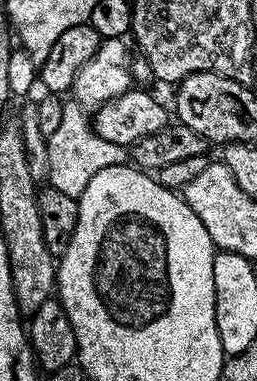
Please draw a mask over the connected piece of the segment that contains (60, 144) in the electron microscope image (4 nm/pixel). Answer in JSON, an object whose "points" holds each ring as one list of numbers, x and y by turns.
{"points":[[73,101,62,104,60,126,46,140,48,145,49,186,60,189,60,193,68,193,68,197,77,199,88,189,88,181,100,173,100,169,117,167,128,159,127,148,112,145,112,141,104,141,100,133,94,131,94,125,87,108]]}

